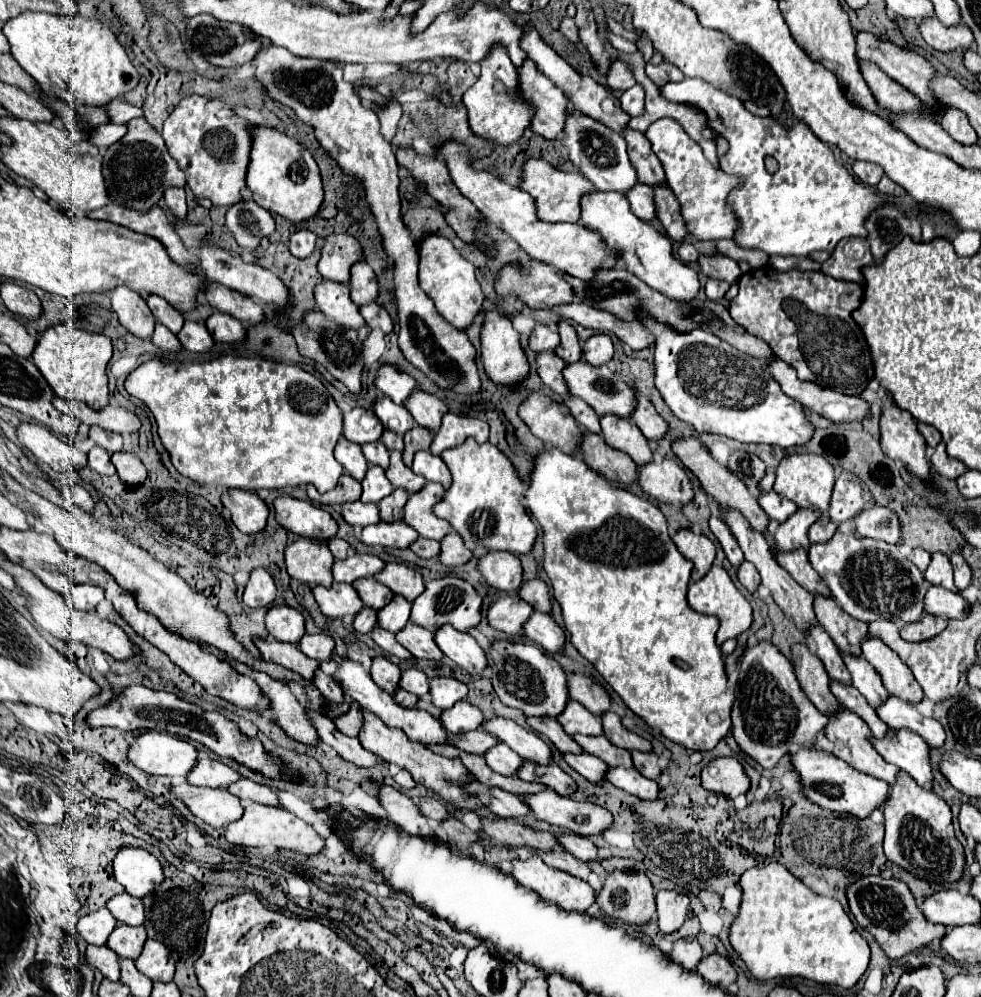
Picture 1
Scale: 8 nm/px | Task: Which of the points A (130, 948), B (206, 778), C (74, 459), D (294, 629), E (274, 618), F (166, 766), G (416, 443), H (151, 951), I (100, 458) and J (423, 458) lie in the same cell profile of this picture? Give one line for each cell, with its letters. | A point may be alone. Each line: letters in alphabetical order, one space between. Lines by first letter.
A
B
C
D E
F
G
H
I
J

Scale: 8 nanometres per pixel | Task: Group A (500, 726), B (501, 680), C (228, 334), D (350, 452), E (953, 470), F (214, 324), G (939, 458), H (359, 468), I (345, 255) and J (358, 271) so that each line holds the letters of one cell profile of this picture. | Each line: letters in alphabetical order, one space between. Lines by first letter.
A
B
C F
D H
E G
I
J

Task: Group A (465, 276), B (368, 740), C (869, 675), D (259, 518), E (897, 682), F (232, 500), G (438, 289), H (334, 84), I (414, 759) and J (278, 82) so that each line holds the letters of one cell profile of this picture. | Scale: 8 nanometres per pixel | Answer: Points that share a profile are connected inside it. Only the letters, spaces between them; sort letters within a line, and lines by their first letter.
A G
B I
C
D F
E
H J

